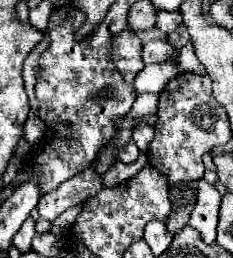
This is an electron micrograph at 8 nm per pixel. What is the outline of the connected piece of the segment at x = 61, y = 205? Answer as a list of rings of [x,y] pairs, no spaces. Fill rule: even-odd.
[[[92,164],[84,172],[76,174],[74,178],[66,180],[64,184],[60,184],[52,194],[44,194],[40,198],[40,202],[38,202],[40,218],[46,218],[52,222],[70,206],[86,202],[86,198],[100,192],[100,188],[102,188],[102,176],[96,174],[94,164]]]

